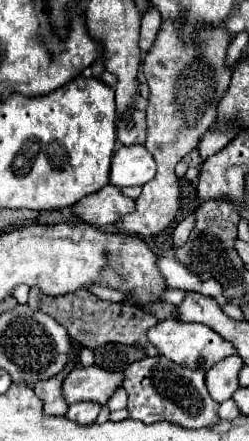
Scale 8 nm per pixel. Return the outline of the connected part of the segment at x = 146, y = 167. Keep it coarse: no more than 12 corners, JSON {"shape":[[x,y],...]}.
{"shape":[[143,147],[113,155],[111,185],[135,187],[155,177],[155,159]]}

